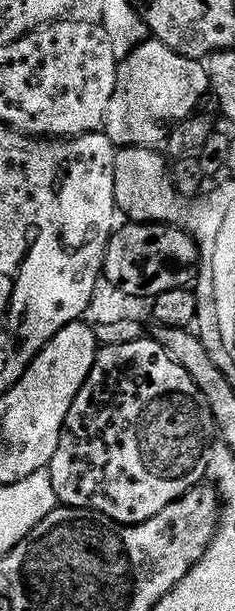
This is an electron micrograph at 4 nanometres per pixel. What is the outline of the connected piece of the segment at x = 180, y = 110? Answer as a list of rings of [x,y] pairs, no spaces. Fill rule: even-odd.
[[[143,41],[137,44],[133,48],[132,54],[134,56],[127,63],[125,60],[121,64],[116,102],[110,112],[110,118],[106,121],[104,134],[119,149],[128,147],[153,148],[158,145],[154,143],[165,144],[171,130],[189,119],[201,108],[198,106],[201,105],[202,98],[205,95],[209,96],[212,91],[210,72],[205,62],[189,59],[186,55],[176,53],[172,49],[168,49],[168,45],[157,41]]]

